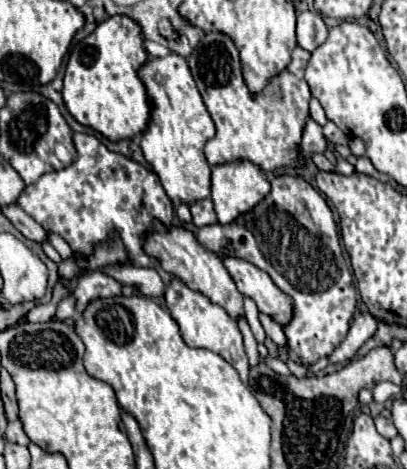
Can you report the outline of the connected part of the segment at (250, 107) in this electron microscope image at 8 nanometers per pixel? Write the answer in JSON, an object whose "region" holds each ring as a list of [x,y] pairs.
{"region":[[[210,31],[202,37],[202,41],[188,57],[188,65],[206,103],[206,109],[216,125],[216,135],[204,147],[206,161],[210,165],[230,163],[234,159],[248,159],[262,171],[274,171],[276,167],[304,163],[304,159],[296,153],[296,147],[302,139],[310,101],[310,89],[304,79],[308,59],[310,53],[302,47],[296,47],[290,65],[278,77],[270,79],[266,89],[254,99],[242,79],[238,51],[232,39],[216,31]]]}

